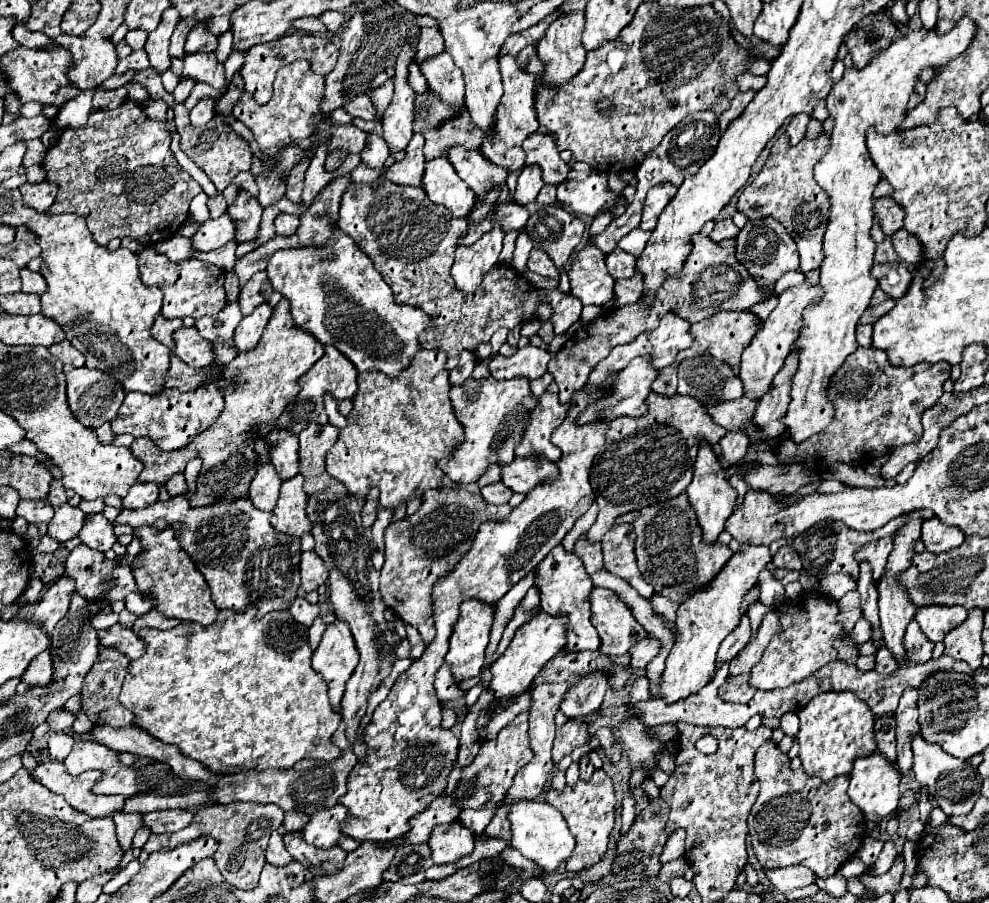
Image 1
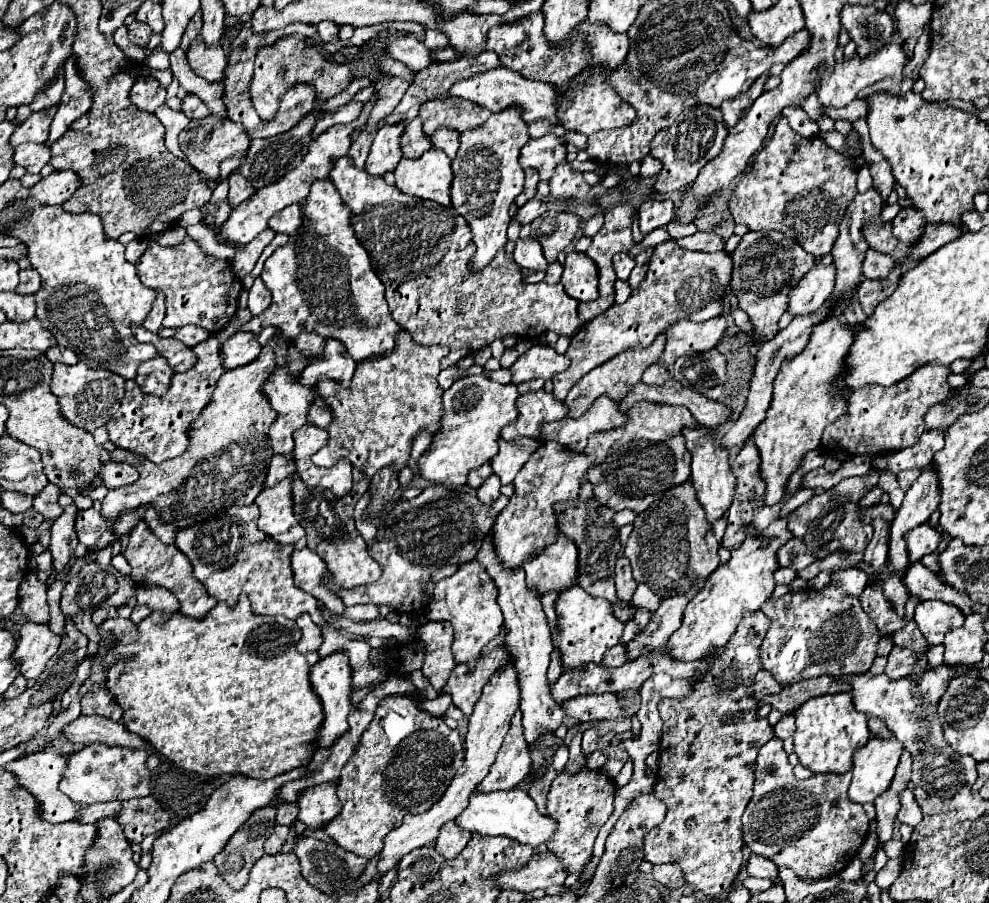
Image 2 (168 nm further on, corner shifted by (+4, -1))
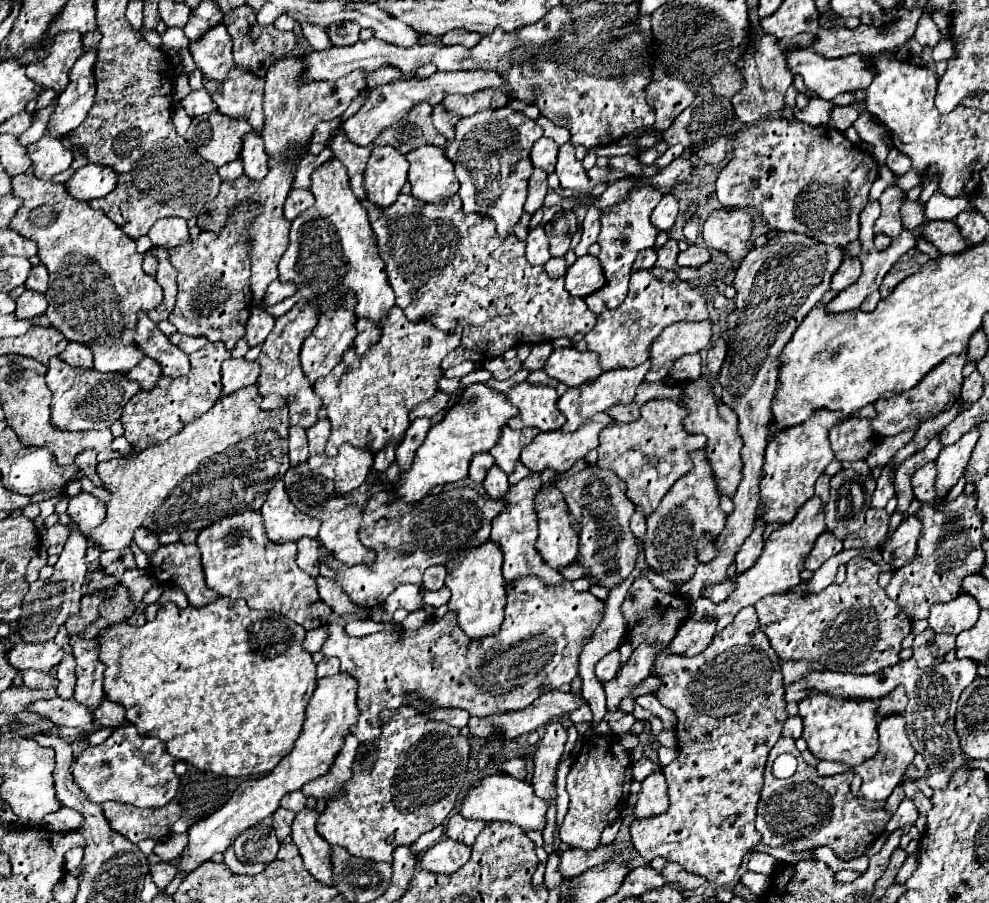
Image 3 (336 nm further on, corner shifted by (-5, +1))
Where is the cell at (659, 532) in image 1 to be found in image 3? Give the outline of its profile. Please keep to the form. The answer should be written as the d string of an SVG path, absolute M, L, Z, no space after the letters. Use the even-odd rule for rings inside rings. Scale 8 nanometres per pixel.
M704 450L690 452L694 468L684 474L670 492L662 498L654 514L648 516L648 540L644 546L644 556L650 568L662 574L670 582L688 582L698 566L696 560L696 534L710 532L720 534L724 528L726 514L720 508L720 494L714 486L714 474L710 462L706 462Z

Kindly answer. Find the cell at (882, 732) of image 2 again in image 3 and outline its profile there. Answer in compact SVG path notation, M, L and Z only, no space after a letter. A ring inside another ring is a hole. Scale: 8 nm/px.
M898 686L898 690L892 690L886 698L880 698L878 704L878 714L880 716L888 716L888 714L902 714L904 708L908 704L906 698L906 690L902 690L902 686Z

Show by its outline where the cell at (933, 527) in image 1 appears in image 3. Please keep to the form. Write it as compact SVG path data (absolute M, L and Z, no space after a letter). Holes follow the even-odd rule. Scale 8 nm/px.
M908 516L900 522L900 526L894 530L890 540L882 546L882 558L892 568L902 568L916 556L916 544L920 538L920 520L916 516Z

